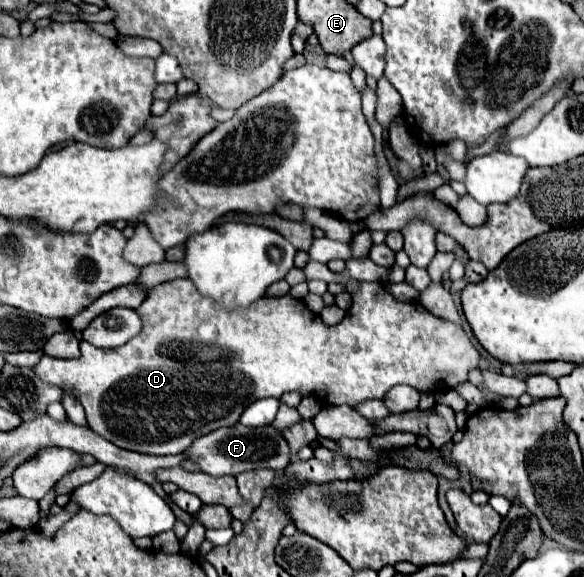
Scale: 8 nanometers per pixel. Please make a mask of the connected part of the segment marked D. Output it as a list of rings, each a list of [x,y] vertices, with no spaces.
[[[178,278],[172,282],[164,282],[152,290],[148,290],[144,302],[136,308],[136,312],[140,314],[144,328],[138,336],[134,336],[130,342],[126,342],[120,348],[96,348],[88,342],[82,344],[82,356],[78,360],[58,360],[52,356],[42,356],[42,360],[32,368],[36,376],[40,376],[40,380],[62,388],[64,392],[68,392],[70,396],[78,398],[80,404],[86,410],[86,420],[88,426],[100,434],[102,438],[106,438],[108,442],[124,448],[124,450],[132,450],[132,452],[142,452],[142,454],[156,454],[156,456],[166,456],[166,454],[182,454],[196,438],[218,430],[222,426],[234,426],[240,418],[240,414],[256,400],[260,398],[280,398],[284,392],[300,392],[302,396],[316,396],[318,400],[322,400],[324,404],[348,404],[348,406],[356,406],[360,402],[372,400],[372,398],[384,398],[384,394],[396,386],[396,384],[408,384],[412,388],[416,388],[418,392],[432,392],[436,388],[444,388],[450,390],[462,382],[468,380],[468,372],[478,368],[478,360],[480,354],[476,352],[476,348],[472,346],[472,342],[468,340],[468,336],[464,334],[464,330],[444,318],[438,318],[434,314],[430,314],[420,302],[400,302],[394,296],[388,294],[386,286],[378,284],[378,282],[362,282],[360,284],[360,292],[352,294],[352,306],[346,312],[344,320],[336,326],[326,326],[322,322],[320,316],[315,316],[302,300],[292,298],[290,294],[286,296],[276,296],[276,298],[260,298],[256,300],[252,306],[248,308],[240,308],[240,310],[220,310],[210,298],[200,296],[200,292],[194,288],[194,284],[188,278]]]

